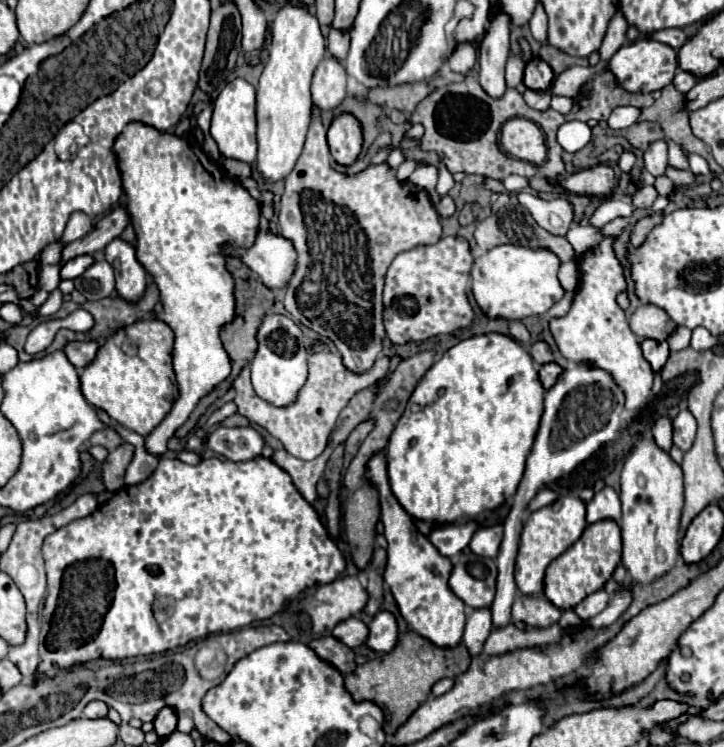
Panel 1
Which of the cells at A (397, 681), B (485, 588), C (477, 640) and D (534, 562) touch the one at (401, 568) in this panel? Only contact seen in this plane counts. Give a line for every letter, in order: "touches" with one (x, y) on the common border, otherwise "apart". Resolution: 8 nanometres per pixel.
A: touches (433, 643)
B: touches (450, 587)
C: touches (464, 629)
D: apart

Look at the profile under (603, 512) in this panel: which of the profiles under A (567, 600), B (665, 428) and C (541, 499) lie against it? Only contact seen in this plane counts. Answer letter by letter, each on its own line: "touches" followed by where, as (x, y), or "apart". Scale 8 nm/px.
A: touches (603, 520)
B: apart
C: apart

